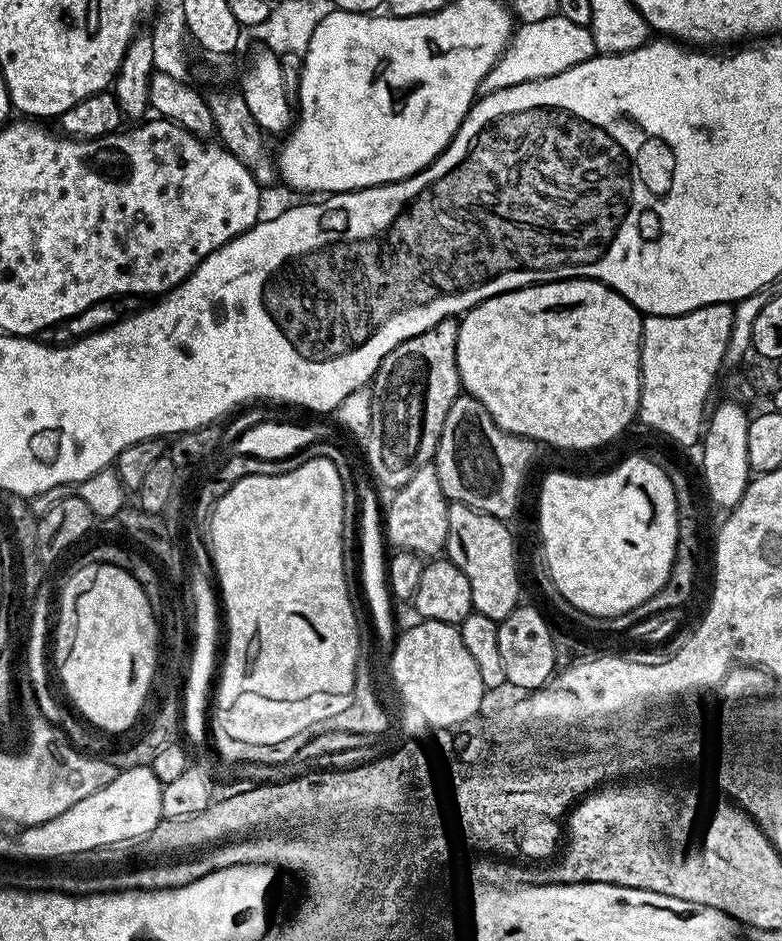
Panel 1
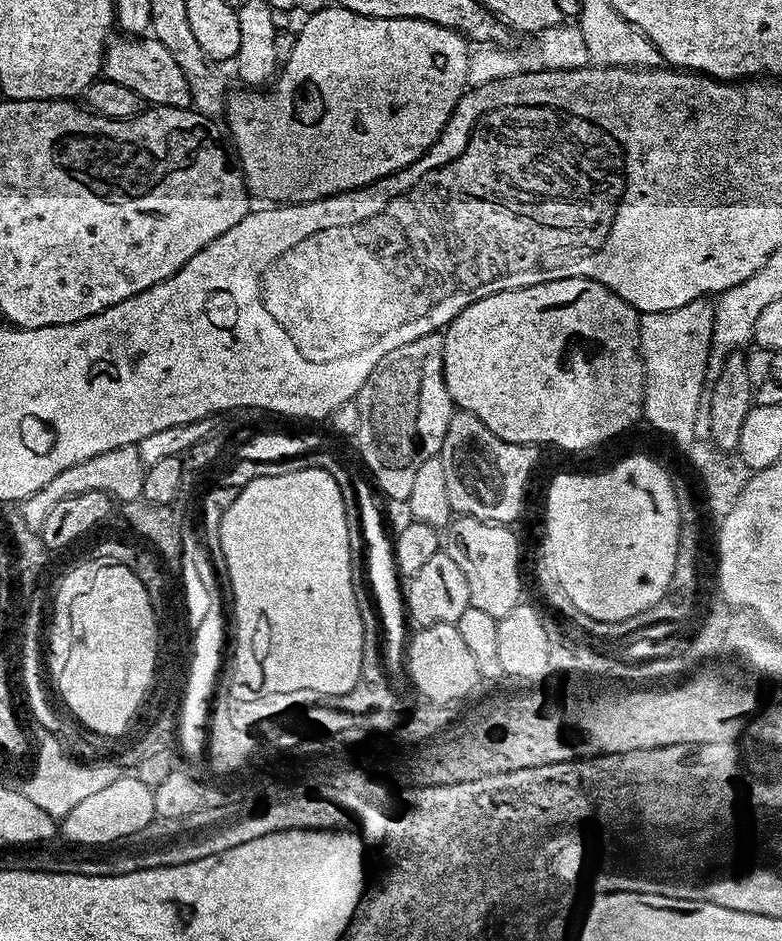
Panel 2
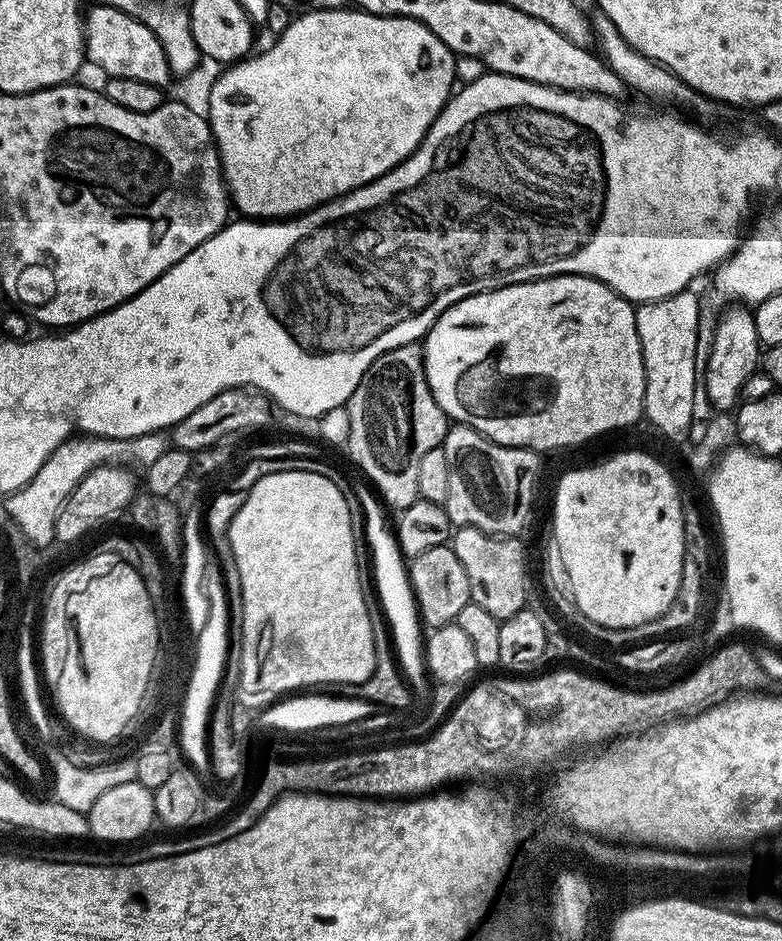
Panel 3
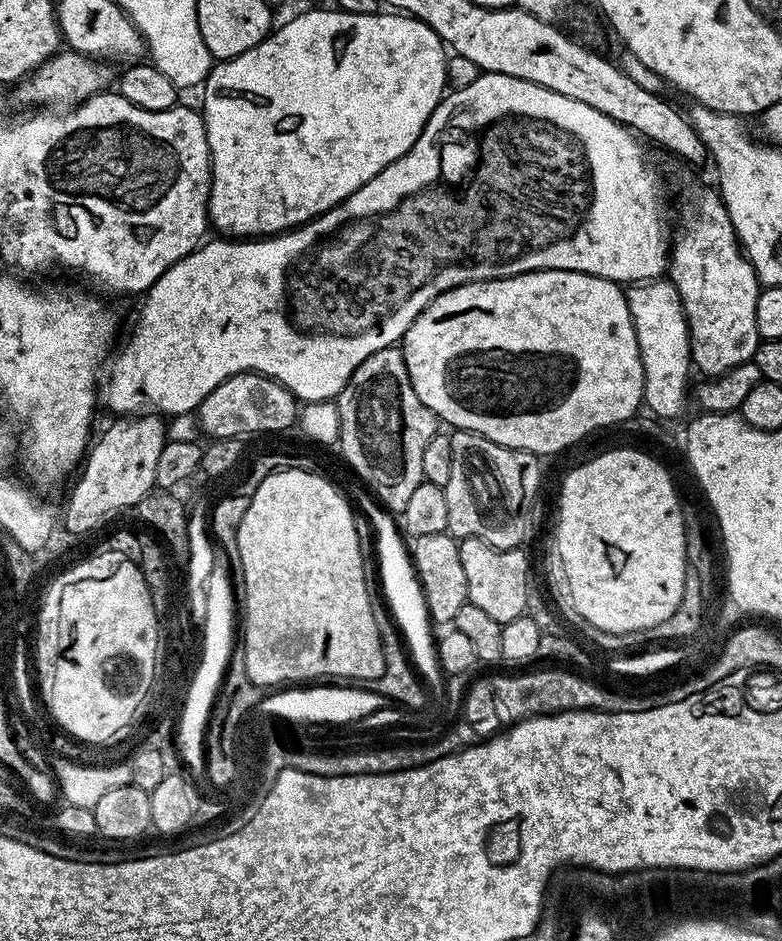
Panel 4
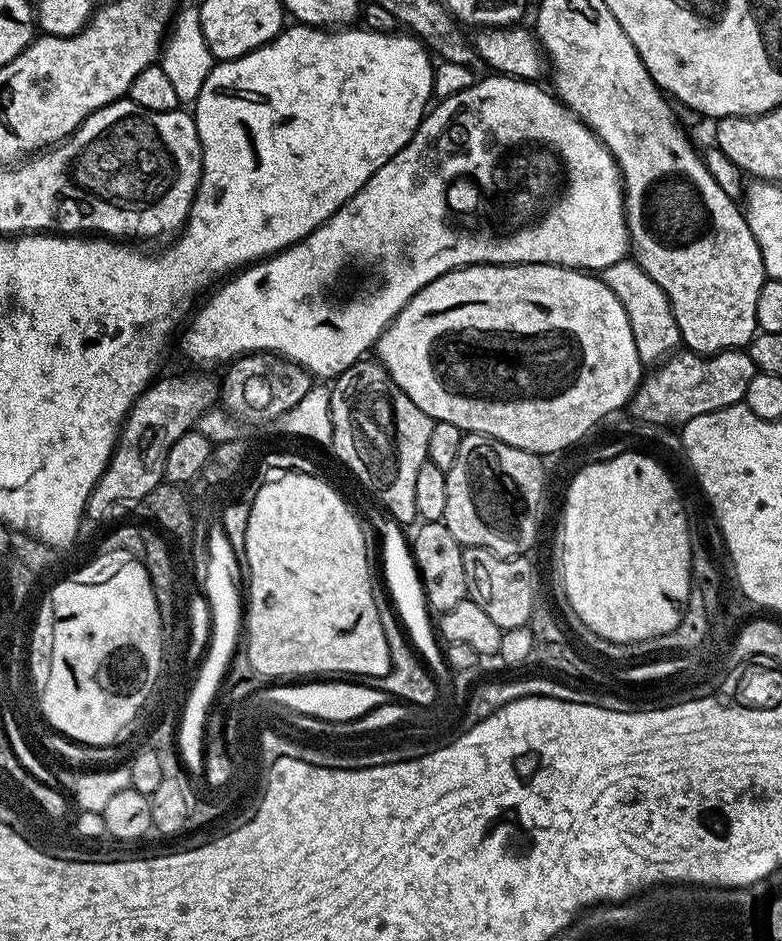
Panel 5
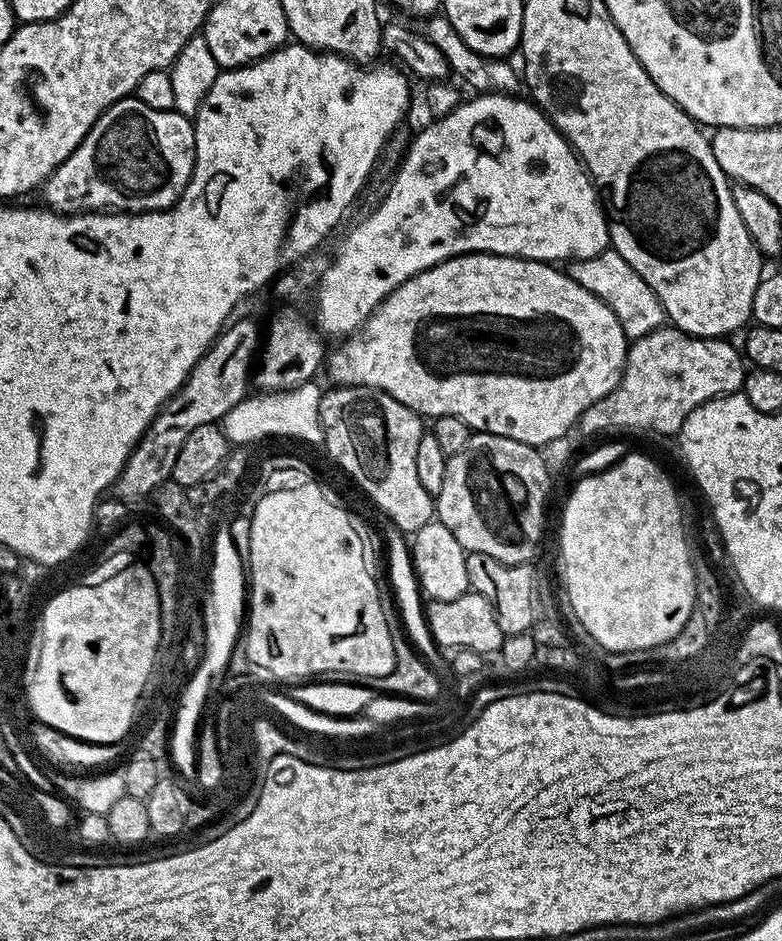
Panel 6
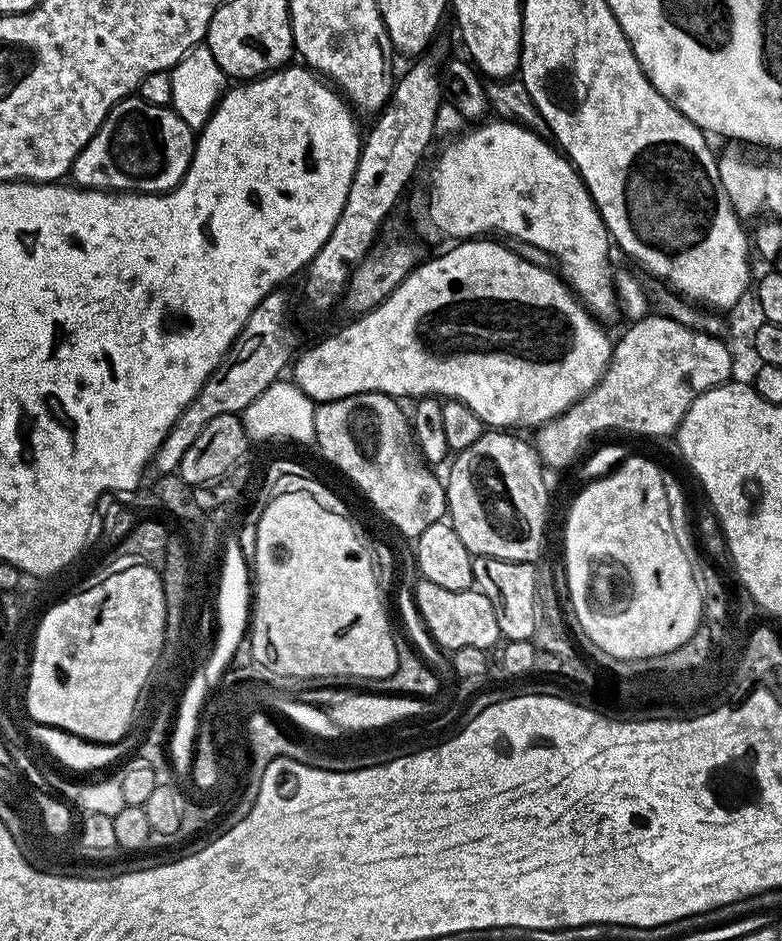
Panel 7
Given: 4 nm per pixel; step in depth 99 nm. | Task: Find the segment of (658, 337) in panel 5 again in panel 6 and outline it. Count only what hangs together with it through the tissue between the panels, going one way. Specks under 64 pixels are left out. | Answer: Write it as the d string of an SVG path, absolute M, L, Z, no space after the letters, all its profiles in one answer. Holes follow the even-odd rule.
M611 250L599 252L597 256L591 256L585 260L569 260L566 264L568 277L578 286L590 290L590 294L597 296L610 310L614 310L614 318L618 318L618 326L622 326L624 335L629 341L642 338L654 330L665 327L666 317L662 302L658 302L658 294L650 290L646 278L622 258L622 254Z

